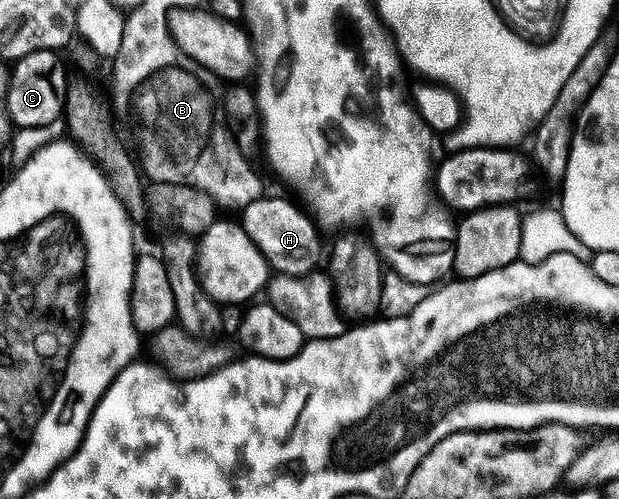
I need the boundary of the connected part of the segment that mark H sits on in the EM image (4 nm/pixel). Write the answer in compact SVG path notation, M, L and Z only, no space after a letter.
M269 196L252 200L252 204L241 210L240 224L244 232L248 232L248 240L260 248L266 261L277 273L309 276L319 269L318 261L324 258L322 242L318 239L320 230L311 215L297 201L294 202Z

